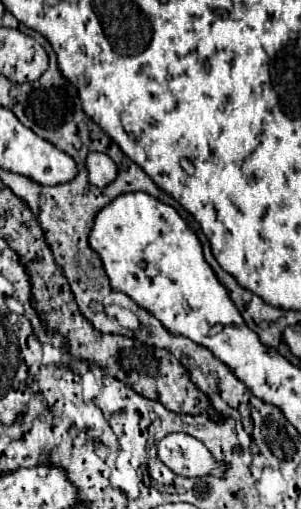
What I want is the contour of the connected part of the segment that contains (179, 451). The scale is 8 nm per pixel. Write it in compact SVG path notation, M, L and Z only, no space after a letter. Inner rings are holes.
M171 433L163 437L157 443L157 457L171 471L185 473L185 477L223 477L227 469L227 465L219 463L201 441L185 433Z

